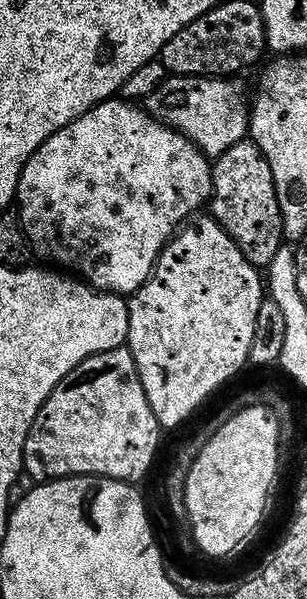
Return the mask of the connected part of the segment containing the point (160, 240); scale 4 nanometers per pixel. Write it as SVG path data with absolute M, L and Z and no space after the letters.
M108 100L99 103L98 106L88 110L86 114L82 114L76 122L71 122L65 128L58 130L36 154L28 158L26 166L23 167L23 175L19 181L19 193L17 195L17 207L19 206L17 217L23 224L28 243L34 249L36 246L45 257L52 258L53 261L60 262L63 266L72 266L75 270L91 270L95 266L96 272L101 276L100 289L120 296L134 294L151 277L155 264L159 261L159 255L163 253L163 247L172 237L171 226L175 226L179 222L178 216L171 213L182 202L185 209L195 210L207 197L210 199L213 194L211 180L213 166L207 154L178 130L172 129L171 126L164 124L160 119L152 117L146 109L138 110L138 108L140 108L138 105L132 104L130 101Z

